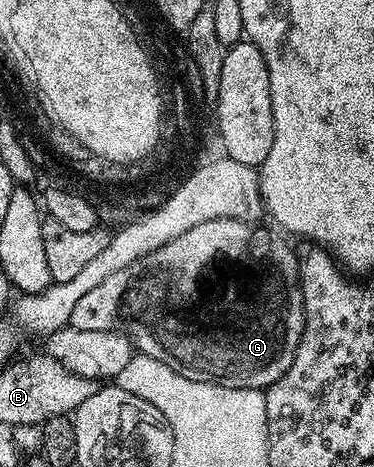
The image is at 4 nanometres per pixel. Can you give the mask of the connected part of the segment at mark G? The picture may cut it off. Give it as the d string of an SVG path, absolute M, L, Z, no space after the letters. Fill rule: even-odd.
M219 218L218 220L206 220L198 224L198 228L190 228L190 232L182 232L174 240L162 244L156 252L150 252L130 268L122 268L122 272L114 272L114 276L106 276L102 284L95 286L91 292L86 292L78 304L74 304L72 321L74 328L82 332L110 332L118 330L121 334L127 334L132 340L133 347L139 353L150 356L154 360L162 360L174 372L186 376L186 380L198 380L199 382L213 382L226 388L250 388L251 390L267 390L269 386L280 379L290 368L290 364L296 355L296 349L300 343L300 337L304 331L304 301L300 291L300 276L298 273L297 255L292 255L292 250L279 238L279 233L271 234L266 227L261 224L243 222L233 218Z

